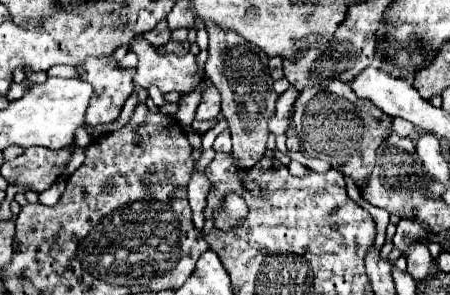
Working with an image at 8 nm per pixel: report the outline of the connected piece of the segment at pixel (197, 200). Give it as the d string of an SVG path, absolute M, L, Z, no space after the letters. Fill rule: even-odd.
M193 174L187 186L189 192L189 206L193 212L193 224L197 230L203 230L203 208L205 208L205 196L209 192L209 180L205 174Z

